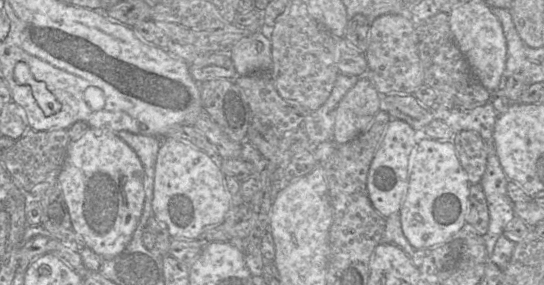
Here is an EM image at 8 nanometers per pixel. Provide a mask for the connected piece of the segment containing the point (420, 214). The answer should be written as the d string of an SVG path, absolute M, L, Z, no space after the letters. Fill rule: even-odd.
M422 130L415 133L416 144L408 164L408 190L399 211L402 231L415 249L458 239L458 233L466 224L471 185L454 144L424 136Z

